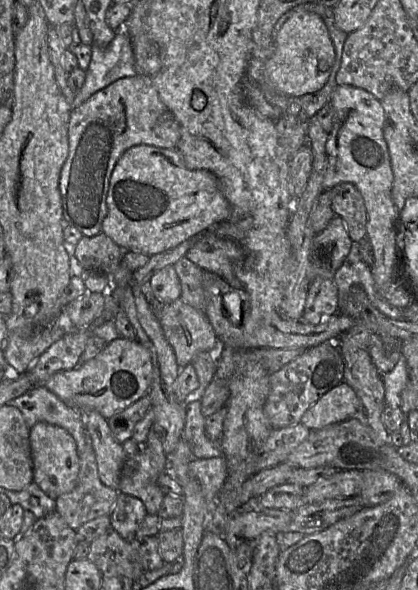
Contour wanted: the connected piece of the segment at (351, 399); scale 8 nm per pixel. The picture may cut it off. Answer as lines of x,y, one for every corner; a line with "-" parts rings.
343,381
310,407
301,423
311,431
319,430
357,415
359,409
360,402
355,391

